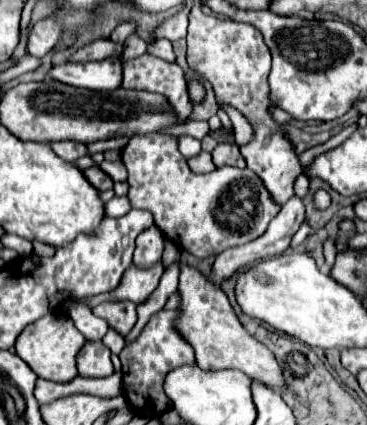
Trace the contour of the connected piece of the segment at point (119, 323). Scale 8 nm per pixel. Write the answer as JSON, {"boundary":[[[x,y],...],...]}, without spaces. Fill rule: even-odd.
{"boundary":[[[115,300],[115,302],[103,302],[99,306],[95,306],[95,314],[103,320],[107,320],[109,328],[115,330],[121,336],[127,336],[131,332],[131,328],[137,322],[137,306],[133,302],[127,300]]]}

